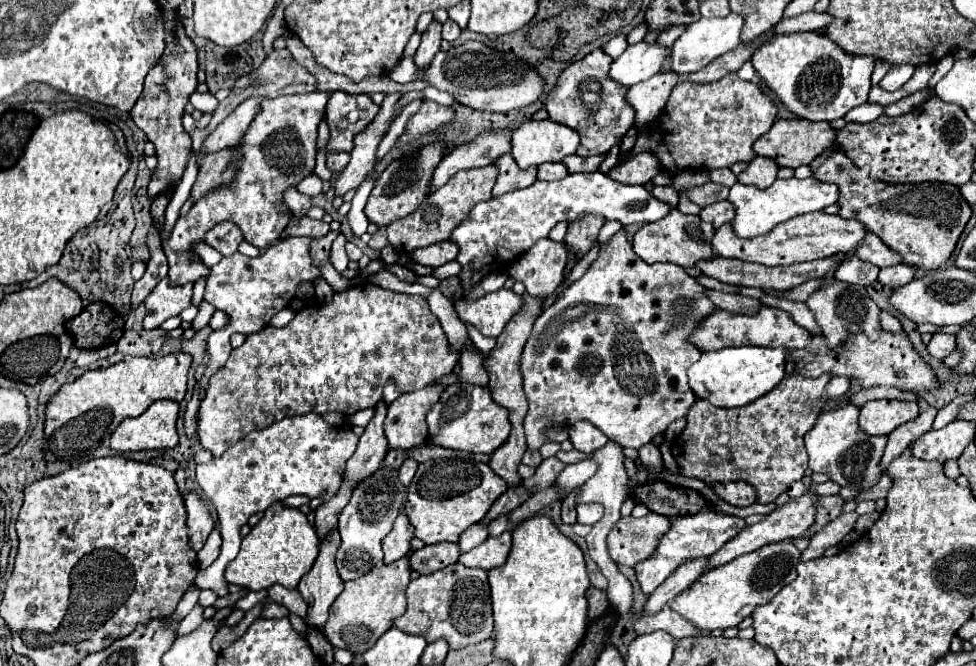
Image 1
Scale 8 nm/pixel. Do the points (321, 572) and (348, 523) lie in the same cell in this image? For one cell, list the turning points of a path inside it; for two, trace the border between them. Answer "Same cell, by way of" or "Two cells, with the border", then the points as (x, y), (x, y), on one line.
Two cells, with the border (337, 530), (341, 537), (341, 545), (335, 554), (335, 564), (338, 568), (339, 576), (344, 583)

